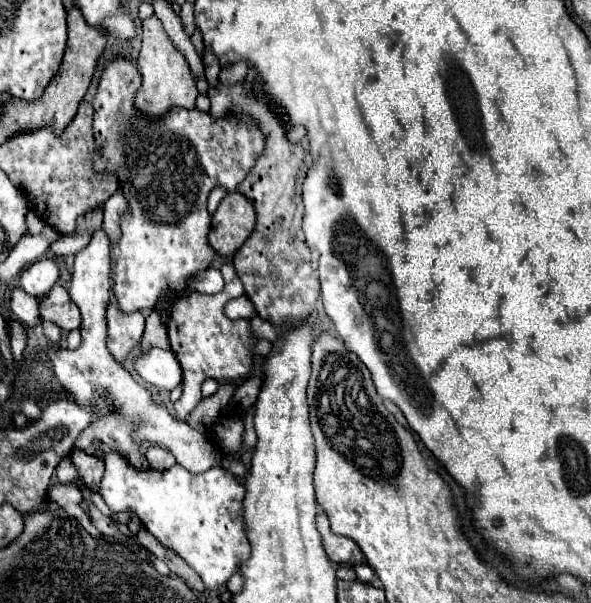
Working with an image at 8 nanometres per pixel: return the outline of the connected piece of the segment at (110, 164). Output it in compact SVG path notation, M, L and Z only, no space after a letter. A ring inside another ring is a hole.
M117 58L107 64L97 96L93 100L95 106L95 122L93 132L99 146L99 156L95 158L97 172L115 172L123 192L129 200L131 210L121 216L121 240L115 252L115 268L113 268L113 288L119 300L119 308L123 312L147 310L153 308L159 296L183 296L193 294L189 290L187 280L207 270L215 260L215 250L209 244L211 230L211 214L207 212L207 194L215 186L223 186L227 190L235 190L253 168L257 158L263 152L263 134L257 130L255 122L245 118L223 118L215 120L211 114L201 110L185 110L177 108L169 112L163 120L151 122L143 114L137 114L133 108L133 94L137 92L141 76L137 68L127 58Z

